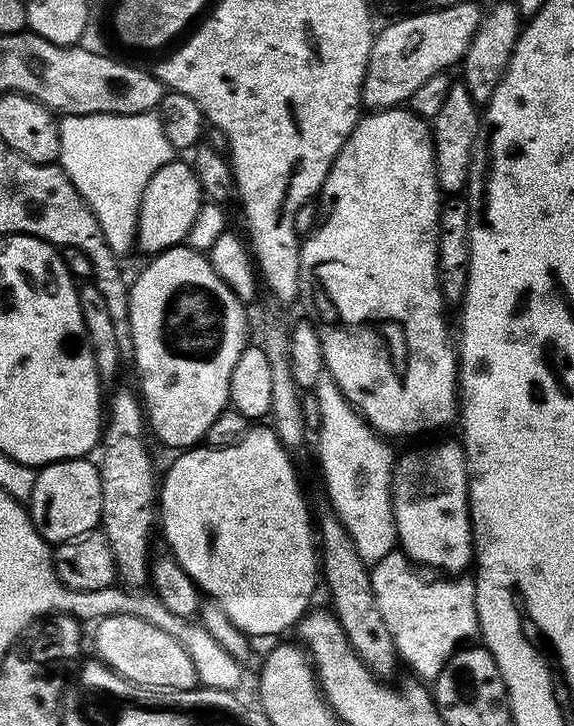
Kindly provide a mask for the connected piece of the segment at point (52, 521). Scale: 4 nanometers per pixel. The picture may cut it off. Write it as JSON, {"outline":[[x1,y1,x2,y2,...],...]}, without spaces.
{"outline":[[91,459,59,460,45,464,36,473,34,494,26,507,38,534,55,546,70,538,93,531,100,524,102,510,102,482,100,470]]}

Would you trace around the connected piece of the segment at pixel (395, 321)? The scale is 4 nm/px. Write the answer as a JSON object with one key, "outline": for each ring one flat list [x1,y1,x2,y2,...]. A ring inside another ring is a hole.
{"outline":[[407,106,382,108,361,115,356,129,346,138,338,158,334,158,332,169,324,179,322,189,322,219,312,229,310,235,300,245,300,295,301,301,312,304,316,300,316,316,320,329,322,354,327,375,346,400,354,405,356,411,385,438,392,436,420,436,423,432,436,432,444,428,458,416,458,352,448,341,448,324,444,321,446,301,440,290,440,210,442,193,436,181,436,152,432,148,432,129,429,121],[332,308,344,324,332,324]]}

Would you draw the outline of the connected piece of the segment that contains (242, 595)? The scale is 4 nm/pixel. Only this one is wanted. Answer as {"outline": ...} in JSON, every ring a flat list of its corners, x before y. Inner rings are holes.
{"outline":[[265,426,249,427,248,432,234,446,225,448,209,448,207,446,193,446,181,451,180,456,168,468,168,473,163,473,162,483,158,488,158,520,164,523,164,536,168,539,167,551,172,552,178,558,182,570,190,574,190,578,195,582,197,588,205,597,211,598,226,610,230,622,238,626,242,631,248,633,249,637,256,636,276,636,279,632,295,629,300,623,305,612,309,611,313,603,312,595,318,588,318,544,314,539,314,520,308,517,308,504,304,501,304,496,300,493,300,484,296,481,296,468,292,465,289,449,284,444,271,427]]}

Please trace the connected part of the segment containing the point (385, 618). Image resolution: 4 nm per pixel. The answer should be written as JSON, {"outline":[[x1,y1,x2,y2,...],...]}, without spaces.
{"outline":[[399,550,386,554,378,563,371,565,372,589,378,602,378,610,382,610,382,622,386,622,386,630,390,630,390,638,394,638,397,657,404,660,417,672,424,682,435,681,442,666,471,636,477,635,480,619,476,613,476,581,471,575,460,574,455,578,436,578,427,580,423,571,417,570,412,561]]}

